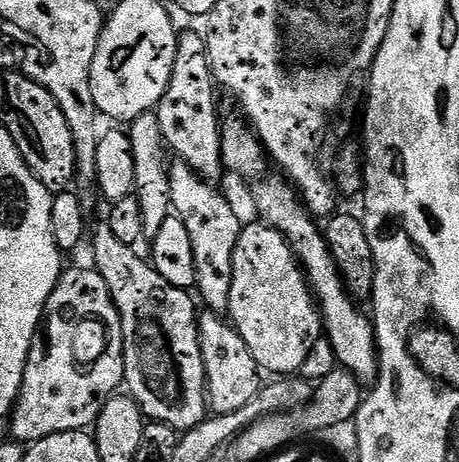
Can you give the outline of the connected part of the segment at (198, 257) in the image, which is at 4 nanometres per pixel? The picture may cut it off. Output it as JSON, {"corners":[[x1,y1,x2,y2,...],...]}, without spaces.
{"corners":[[175,159,172,160,172,165,170,162,169,172,167,173,167,186,169,187,169,191,171,192,171,207,174,213,174,216,179,217,181,219,181,223,185,223,185,231,189,231,189,239,193,242,193,259,197,263,197,279,195,280,197,286,198,296,201,298,203,296,203,301,207,304,206,308,210,310,210,312,217,313,220,315,227,313,227,304,229,303,229,287,233,283,233,251,237,247,237,239,239,238,239,231,241,228,241,220,239,221,239,217,235,214,235,209,230,205,229,202,226,201,225,198,222,197,221,194,215,190,216,186,212,184,212,182,203,180,199,174,193,172,184,161]]}

